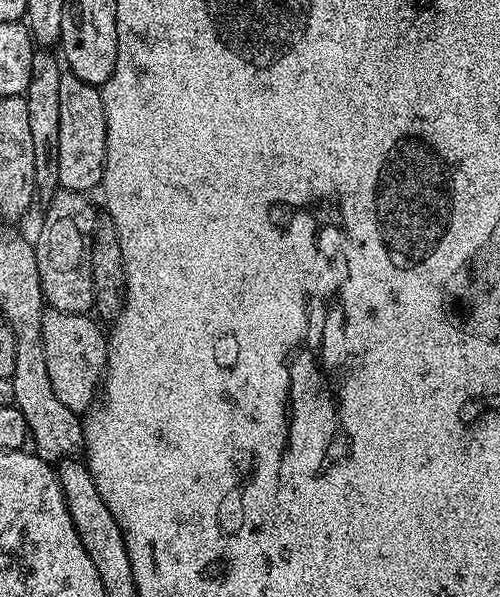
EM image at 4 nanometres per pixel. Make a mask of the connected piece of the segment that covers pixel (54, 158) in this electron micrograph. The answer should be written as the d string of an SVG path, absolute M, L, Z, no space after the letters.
M45 47L38 48L31 59L31 83L27 83L27 91L23 96L27 103L27 119L31 123L31 140L35 146L36 196L40 200L42 197L42 202L45 203L51 200L61 188L59 183L59 83L62 76L63 65L58 54Z

